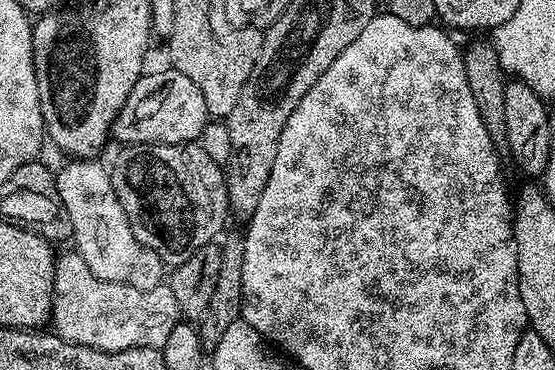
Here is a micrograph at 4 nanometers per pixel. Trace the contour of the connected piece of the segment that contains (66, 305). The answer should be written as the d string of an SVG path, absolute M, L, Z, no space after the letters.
M77 251L69 252L63 257L61 254L54 263L52 329L57 336L105 353L140 347L161 350L162 345L168 343L172 327L180 323L176 295L172 295L169 284L137 289L124 283L96 279Z

